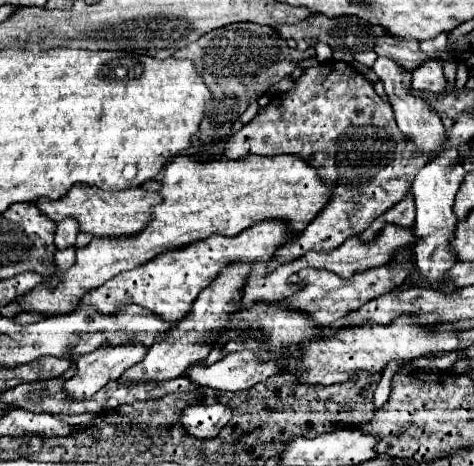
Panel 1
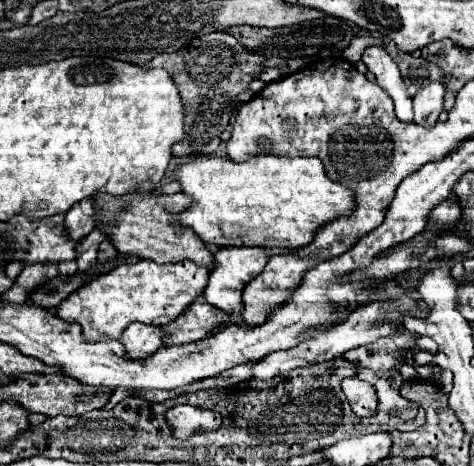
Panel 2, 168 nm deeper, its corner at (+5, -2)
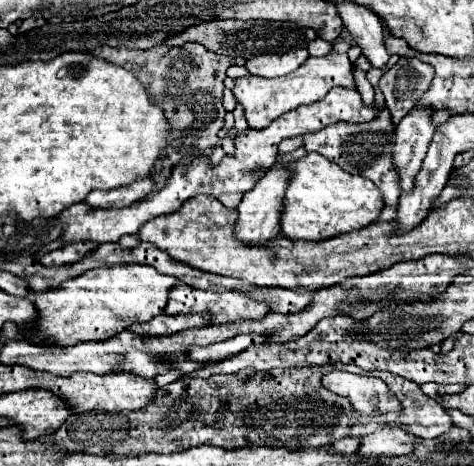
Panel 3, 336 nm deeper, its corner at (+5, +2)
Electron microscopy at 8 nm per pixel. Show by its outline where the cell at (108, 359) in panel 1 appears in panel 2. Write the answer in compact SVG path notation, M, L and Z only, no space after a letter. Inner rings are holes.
M130 323L120 341L126 347L126 357L130 359L144 359L150 357L156 349L160 349L164 331L160 331L154 325L144 325L144 323Z

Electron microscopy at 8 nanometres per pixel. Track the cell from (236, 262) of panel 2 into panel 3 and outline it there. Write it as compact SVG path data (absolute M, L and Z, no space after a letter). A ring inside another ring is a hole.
M276 163L274 169L270 169L268 175L264 175L254 189L250 189L244 199L238 205L238 219L234 223L234 237L238 241L242 241L244 245L266 245L270 243L278 231L280 231L280 223L278 223L278 215L282 211L282 199L284 199L284 189L286 189L286 171L284 171L286 163Z

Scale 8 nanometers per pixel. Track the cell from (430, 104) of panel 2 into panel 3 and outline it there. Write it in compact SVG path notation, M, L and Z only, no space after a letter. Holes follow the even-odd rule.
M414 107L396 127L396 147L392 155L394 167L400 171L400 187L404 191L412 189L414 175L422 167L422 159L428 151L430 139L434 137L436 127L432 123L432 115L434 111L430 111L430 107Z

